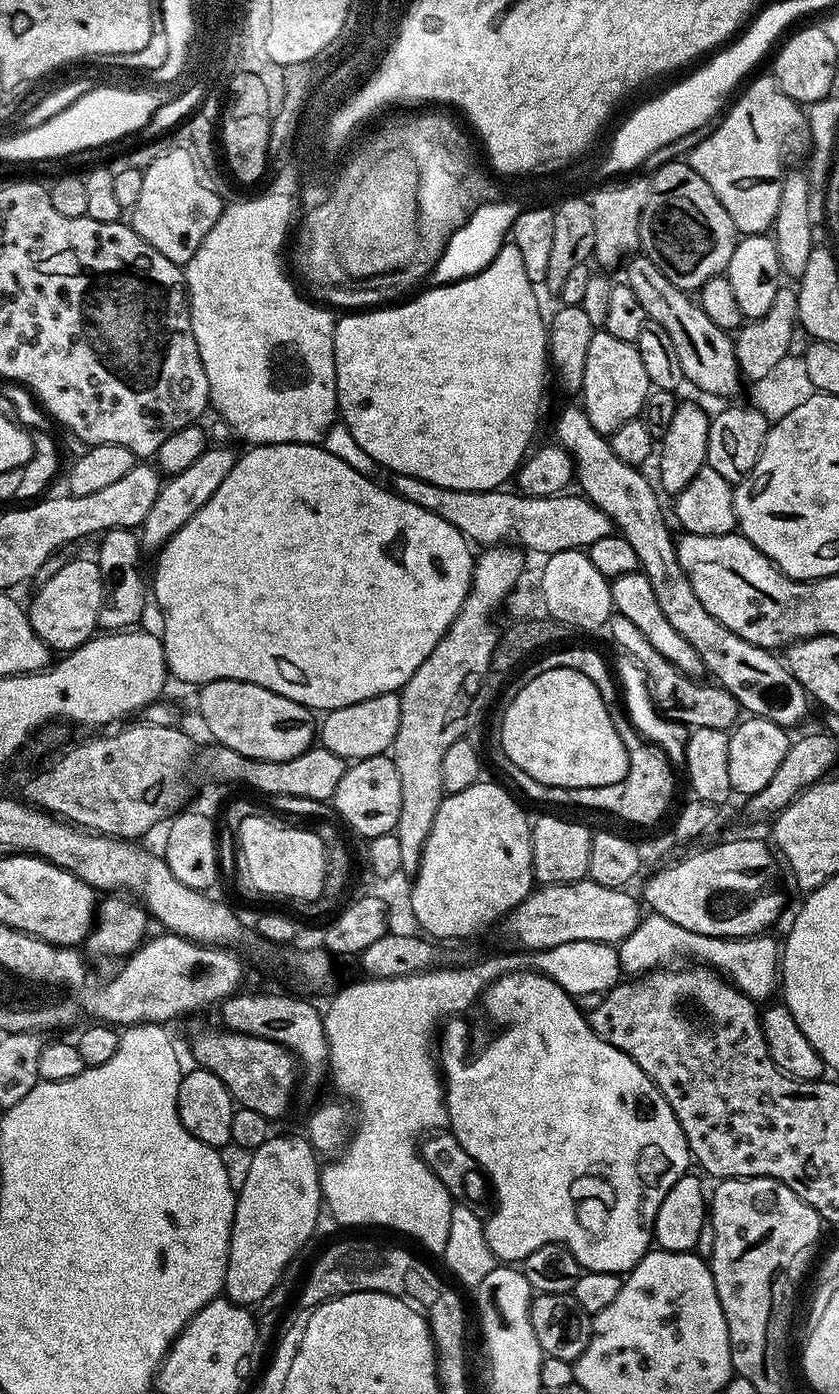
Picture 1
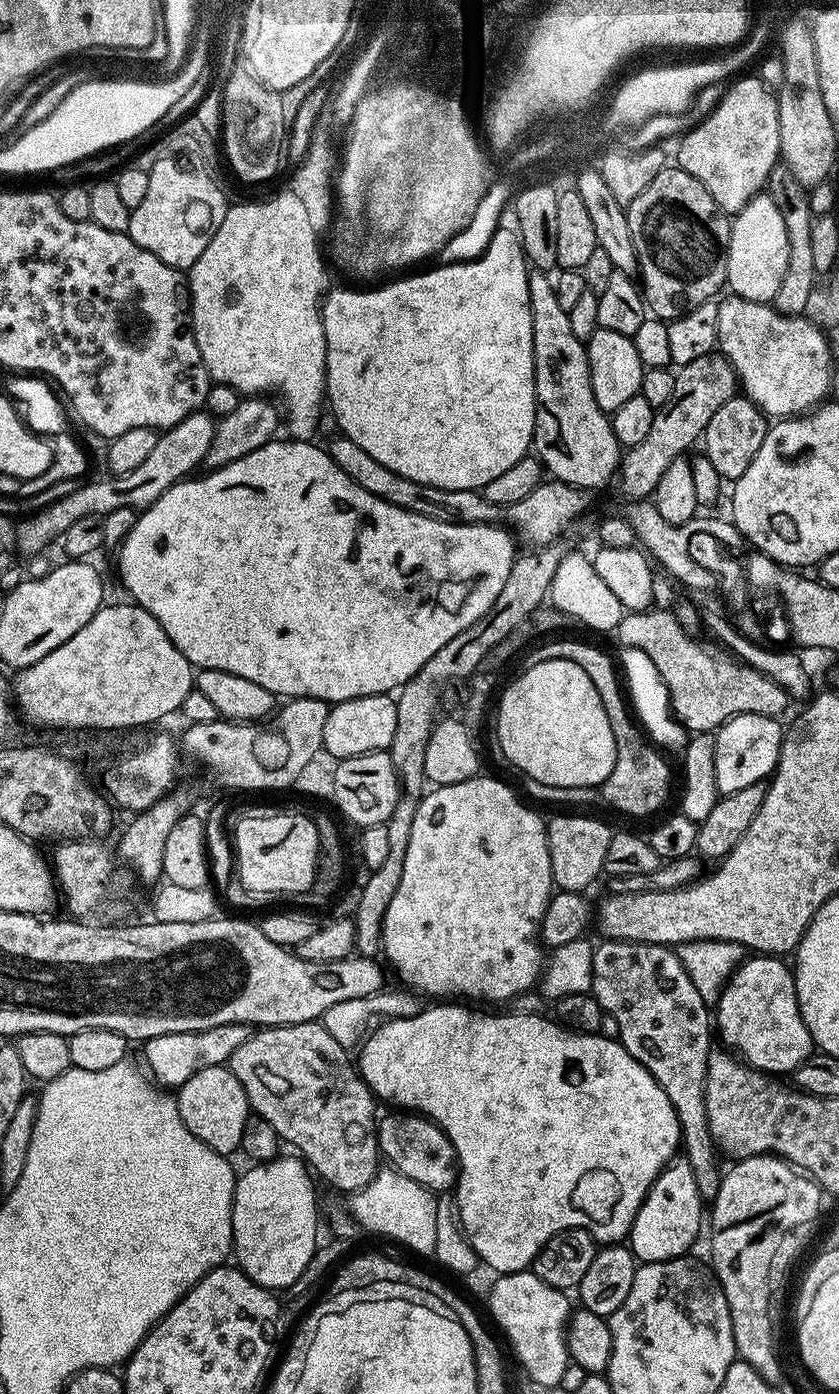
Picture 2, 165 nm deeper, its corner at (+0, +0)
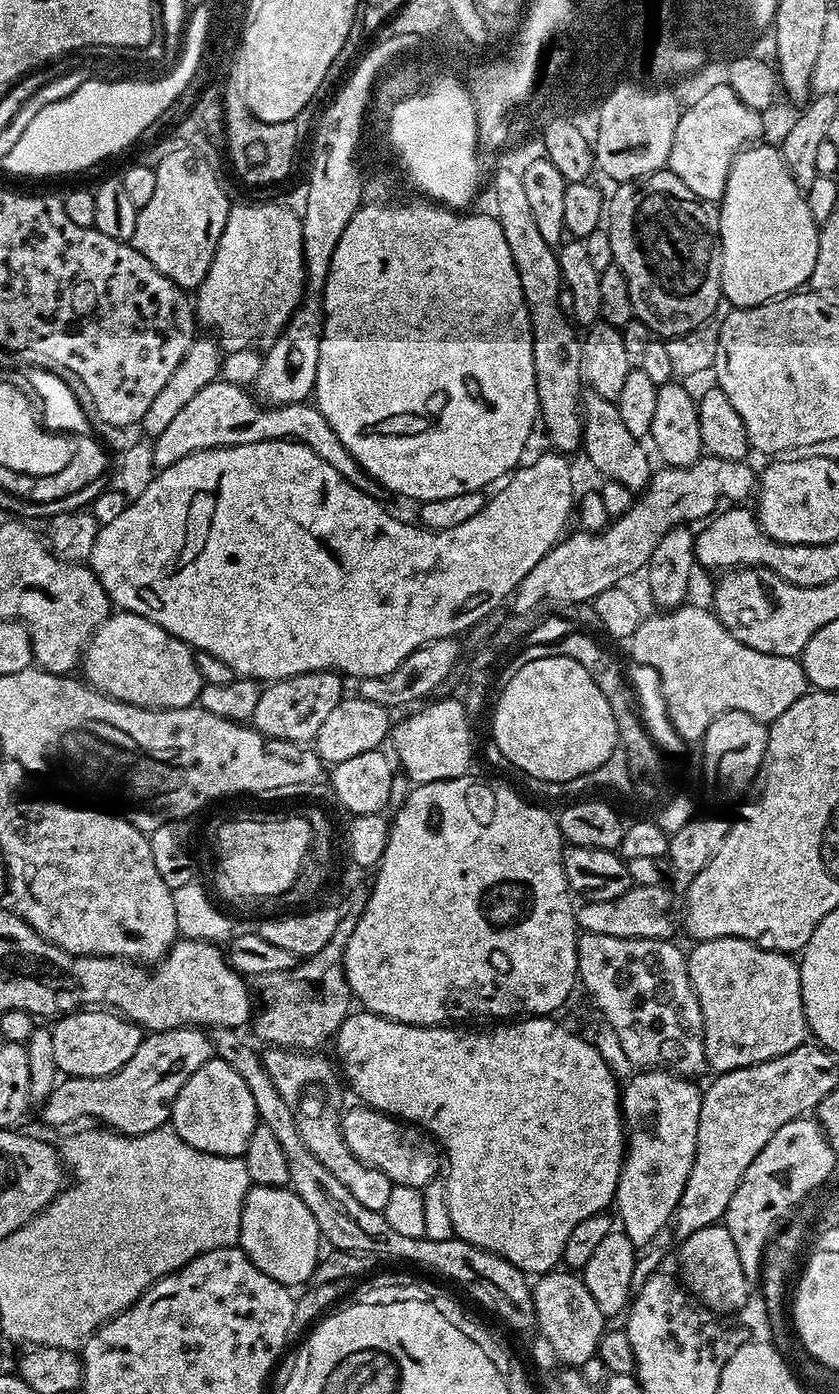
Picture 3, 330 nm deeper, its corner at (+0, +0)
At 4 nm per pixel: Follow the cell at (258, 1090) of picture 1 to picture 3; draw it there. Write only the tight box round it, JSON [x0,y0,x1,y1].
[263,1048,393,1212]

